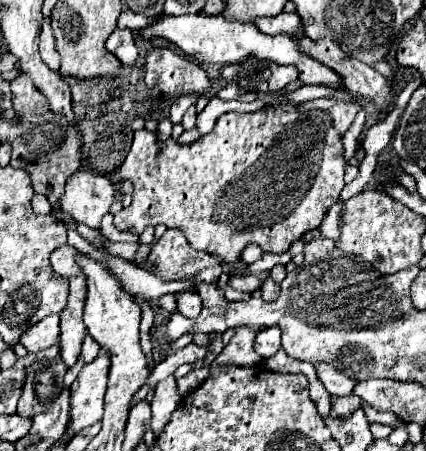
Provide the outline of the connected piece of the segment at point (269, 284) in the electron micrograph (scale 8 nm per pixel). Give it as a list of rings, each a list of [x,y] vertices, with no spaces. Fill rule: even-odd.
[[[267,276],[265,280],[263,280],[263,284],[261,284],[261,298],[263,300],[267,300],[267,302],[271,302],[271,300],[277,300],[279,298],[279,284],[271,278],[271,276]]]

